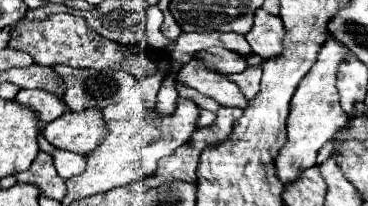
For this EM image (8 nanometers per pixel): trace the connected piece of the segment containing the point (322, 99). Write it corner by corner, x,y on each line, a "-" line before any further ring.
328,38
318,54
316,64
310,68
310,74
306,74
306,78
302,78
302,82
290,102
290,116
288,116
288,126
286,126
288,142
284,144
284,148
280,150
280,154
276,158
278,178
284,184
292,182
302,170
314,166
318,150
328,140
334,138
338,128
348,124
348,114
342,110
338,90
336,90
336,80
338,80
336,72
338,72
340,62
348,54
350,54
350,50
346,50
346,46
342,46
342,42

